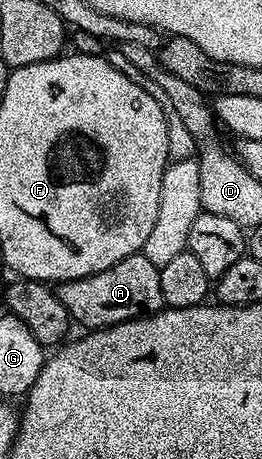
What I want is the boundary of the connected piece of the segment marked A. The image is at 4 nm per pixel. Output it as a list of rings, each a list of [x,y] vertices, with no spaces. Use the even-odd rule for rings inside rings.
[[[142,253],[126,257],[126,261],[118,261],[118,265],[110,265],[110,269],[102,269],[102,273],[61,283],[55,288],[55,293],[62,305],[66,305],[69,320],[76,322],[77,319],[84,329],[113,327],[128,319],[151,315],[164,307],[160,268]]]

